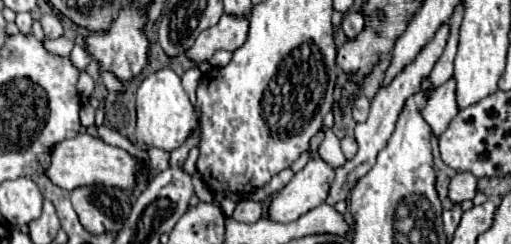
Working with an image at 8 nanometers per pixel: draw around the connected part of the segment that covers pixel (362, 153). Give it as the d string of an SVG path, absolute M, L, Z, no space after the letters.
M450 23L440 25L438 33L434 33L434 37L424 45L422 53L418 53L418 57L410 65L406 65L406 69L402 69L402 73L398 73L398 77L394 77L394 81L390 81L388 85L382 85L378 89L376 97L372 99L368 119L364 123L358 123L356 129L354 129L356 131L354 135L356 135L356 141L358 141L358 153L356 153L356 157L352 161L346 161L344 167L336 169L336 179L332 183L332 189L330 189L330 195L328 195L326 203L336 205L338 201L346 199L350 189L356 185L356 181L370 171L370 167L376 161L378 151L386 147L386 141L394 133L394 127L396 127L396 121L398 121L398 113L402 113L402 105L406 105L406 97L410 97L410 93L414 93L414 89L418 89L418 81L422 81L422 77L426 77L426 73L432 71L434 63L438 61L438 57L442 55L444 47L446 47L448 35L450 35Z

